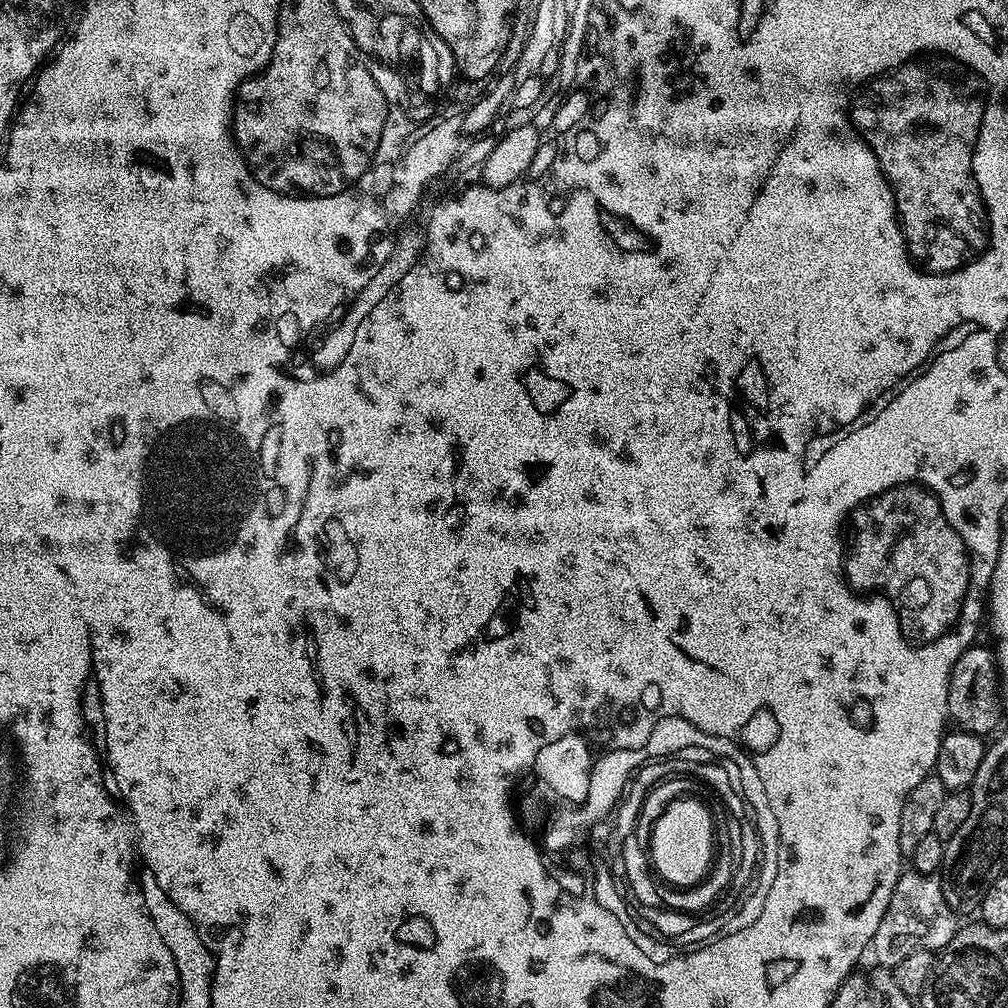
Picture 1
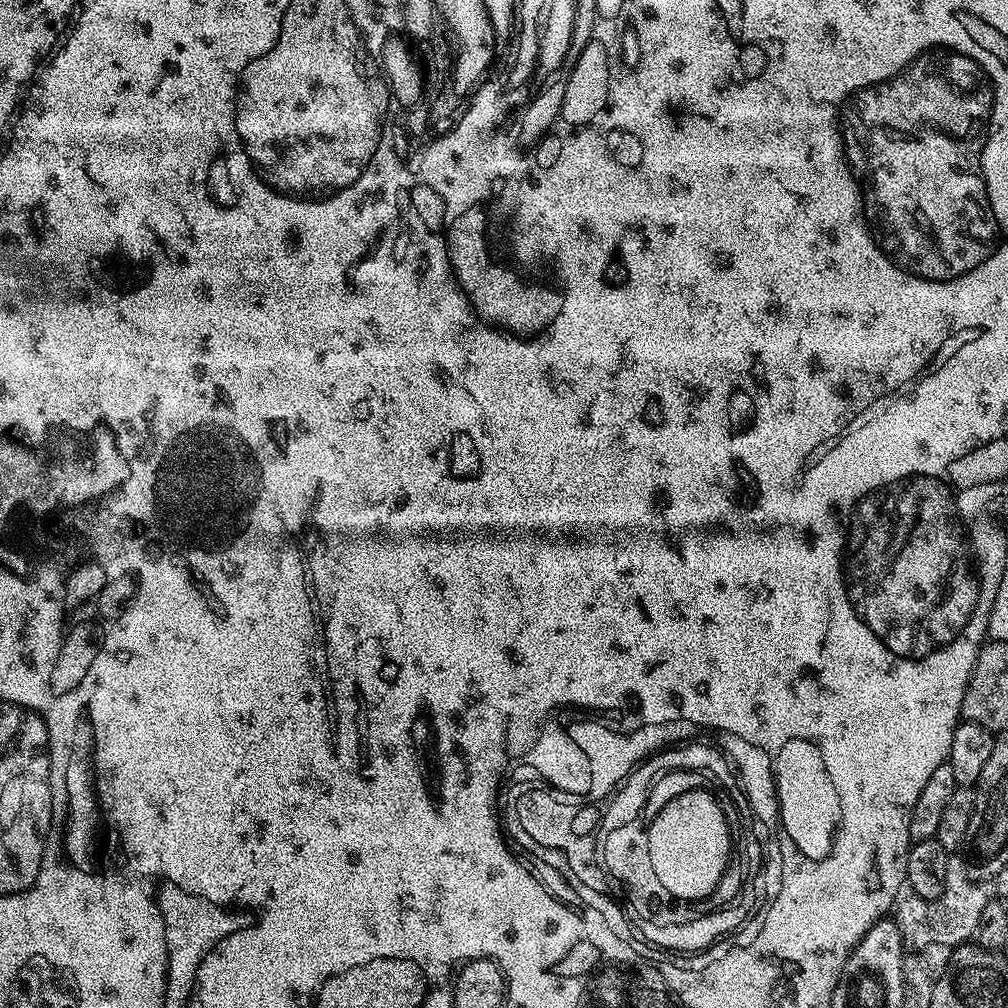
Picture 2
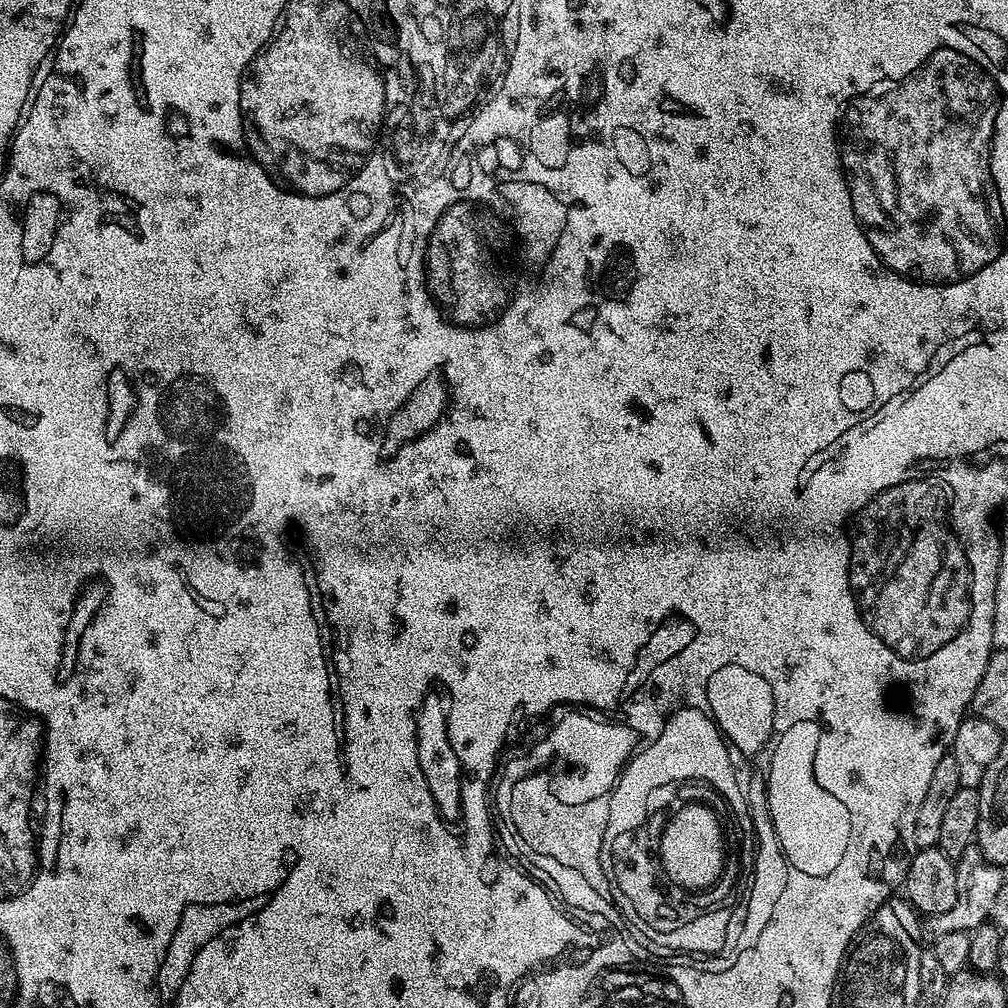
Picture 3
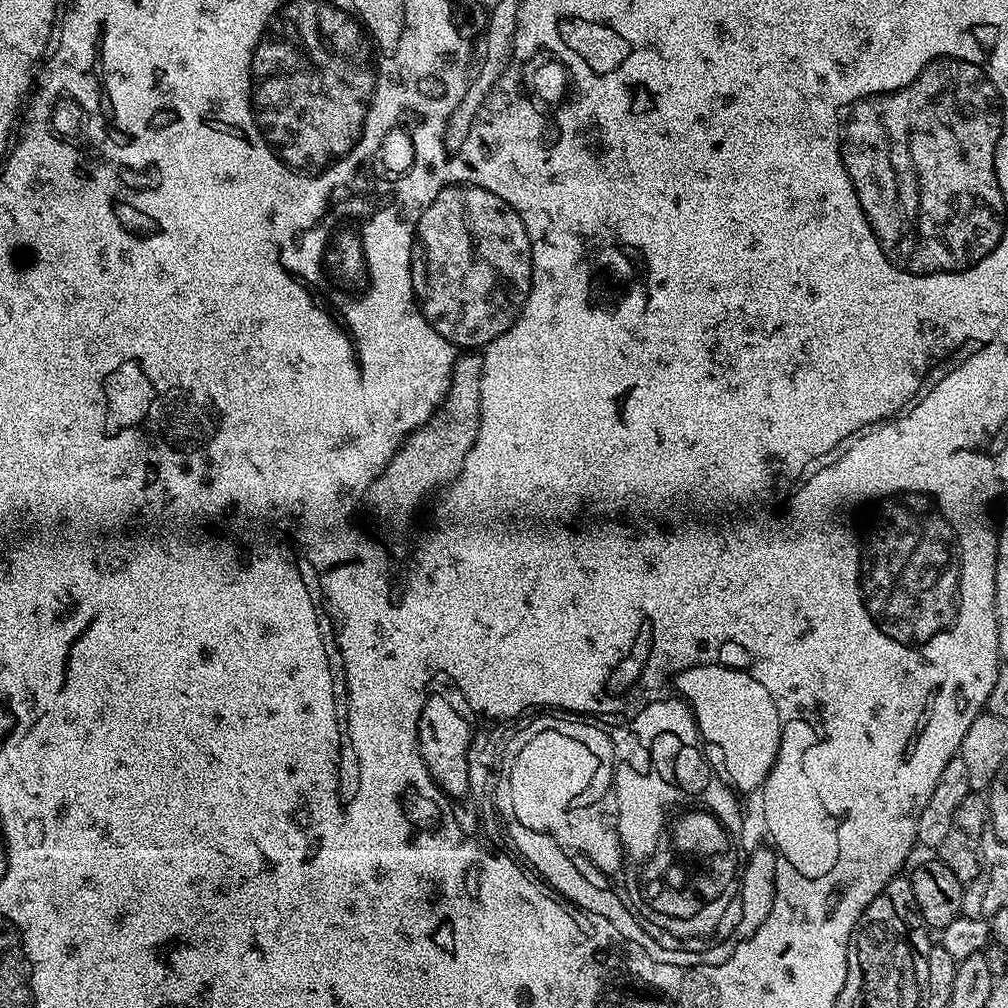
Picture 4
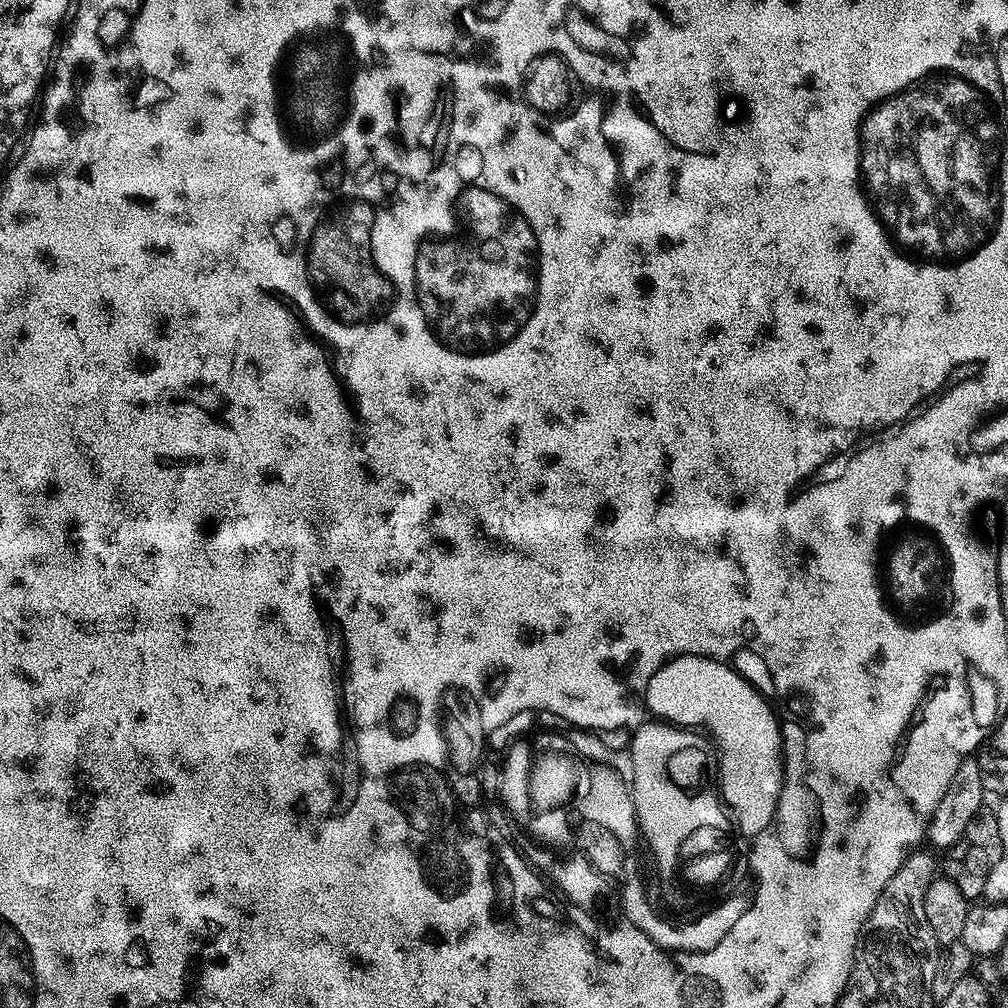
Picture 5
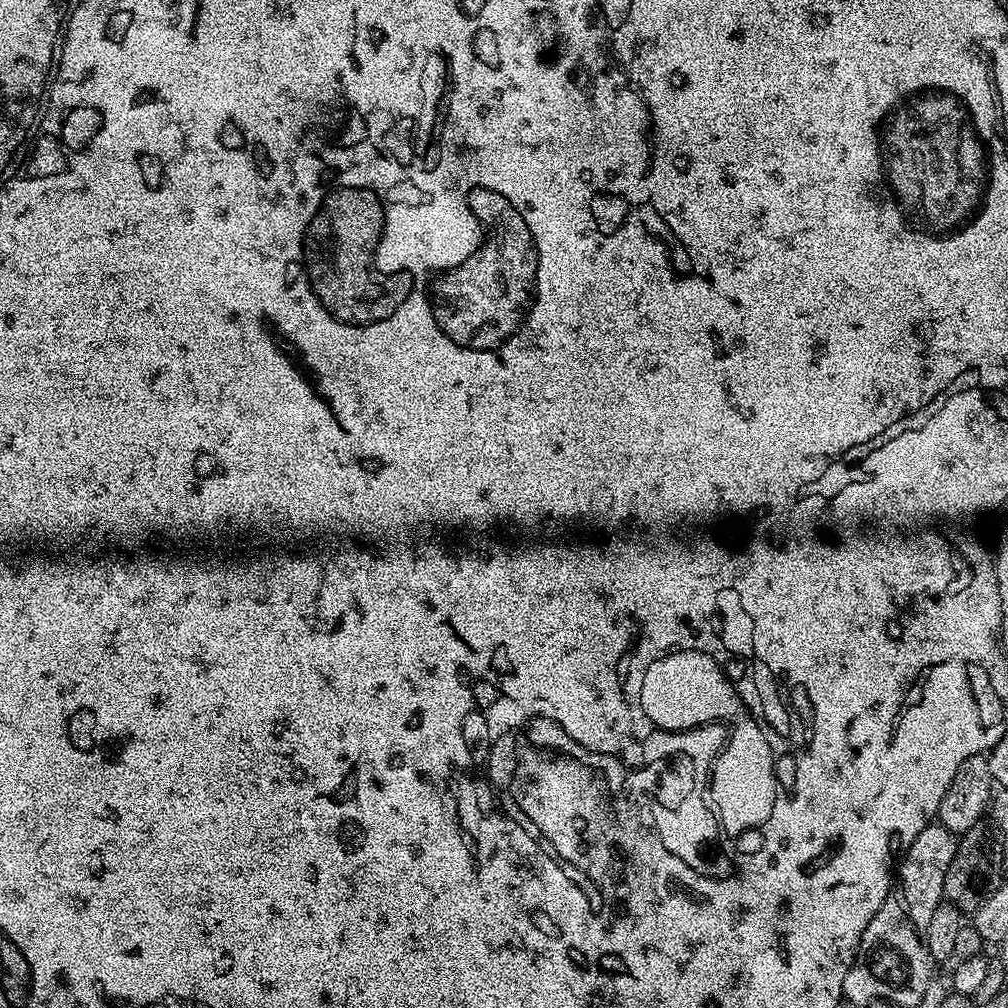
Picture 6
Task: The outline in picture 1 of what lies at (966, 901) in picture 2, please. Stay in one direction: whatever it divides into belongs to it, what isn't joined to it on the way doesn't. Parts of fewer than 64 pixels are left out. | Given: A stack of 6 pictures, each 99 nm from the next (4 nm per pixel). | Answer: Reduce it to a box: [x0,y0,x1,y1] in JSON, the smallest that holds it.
[870,870,958,969]

